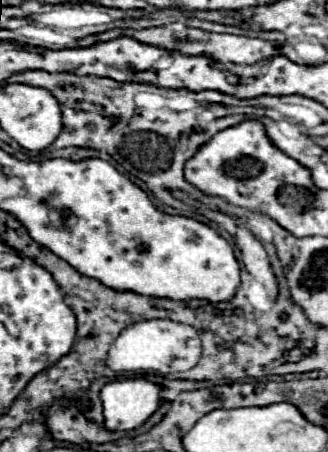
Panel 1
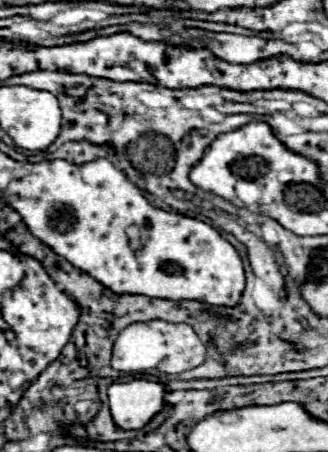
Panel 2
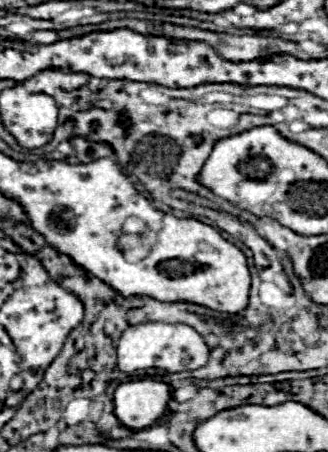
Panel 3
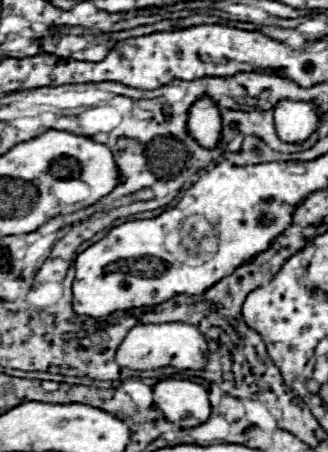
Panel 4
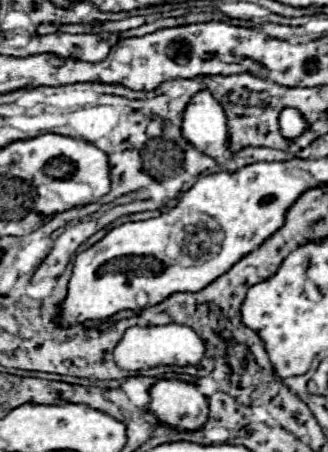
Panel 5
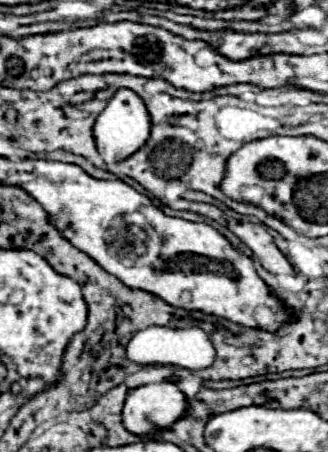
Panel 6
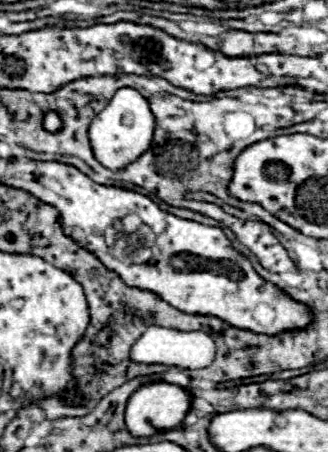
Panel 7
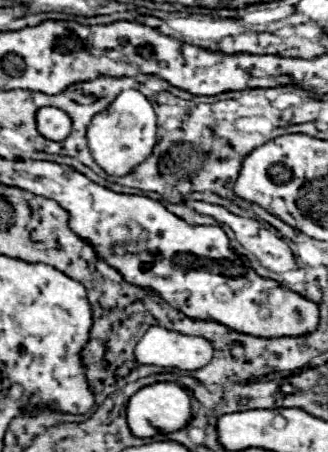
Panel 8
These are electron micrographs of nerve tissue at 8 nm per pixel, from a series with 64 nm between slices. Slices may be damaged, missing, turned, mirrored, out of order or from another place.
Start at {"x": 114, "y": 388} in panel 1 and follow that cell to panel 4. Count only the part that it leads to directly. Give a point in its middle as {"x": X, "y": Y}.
{"x": 184, "y": 403}

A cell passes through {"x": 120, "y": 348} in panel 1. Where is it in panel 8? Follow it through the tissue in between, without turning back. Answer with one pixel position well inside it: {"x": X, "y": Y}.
{"x": 160, "y": 347}

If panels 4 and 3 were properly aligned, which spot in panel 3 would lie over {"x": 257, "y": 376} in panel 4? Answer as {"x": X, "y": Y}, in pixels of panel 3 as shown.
{"x": 70, "y": 376}

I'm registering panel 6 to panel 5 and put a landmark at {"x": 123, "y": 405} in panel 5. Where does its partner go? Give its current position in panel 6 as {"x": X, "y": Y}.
{"x": 204, "y": 405}

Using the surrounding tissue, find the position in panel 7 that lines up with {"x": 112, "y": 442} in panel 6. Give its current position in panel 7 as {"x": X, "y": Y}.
{"x": 112, "y": 442}

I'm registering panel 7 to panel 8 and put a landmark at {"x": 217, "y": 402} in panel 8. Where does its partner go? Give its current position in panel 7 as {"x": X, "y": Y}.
{"x": 217, "y": 402}

